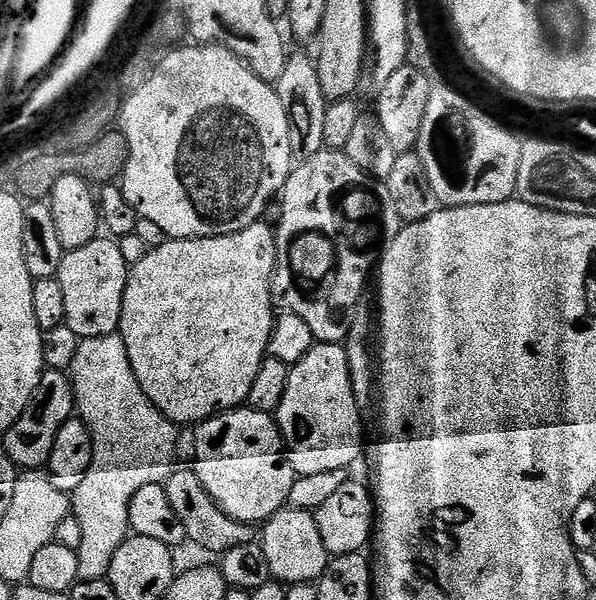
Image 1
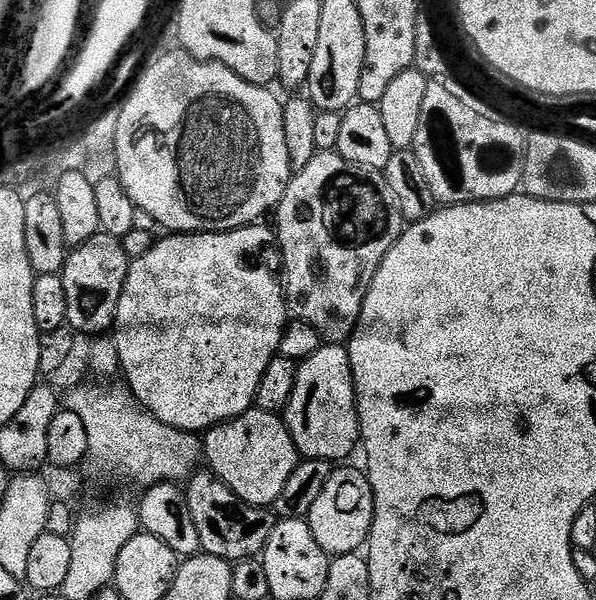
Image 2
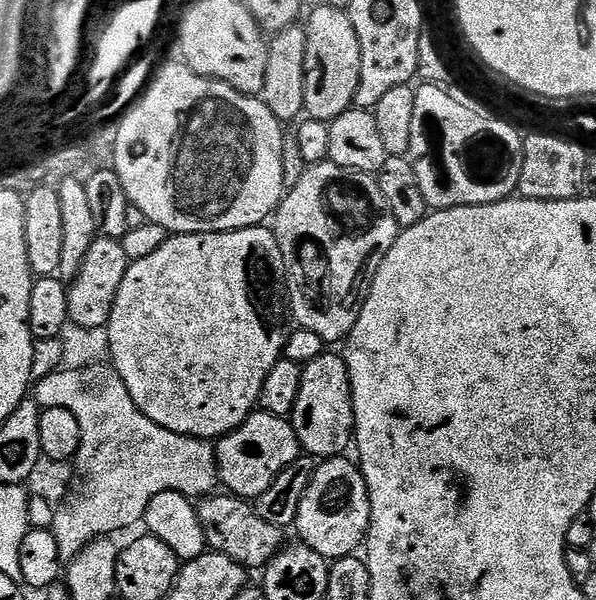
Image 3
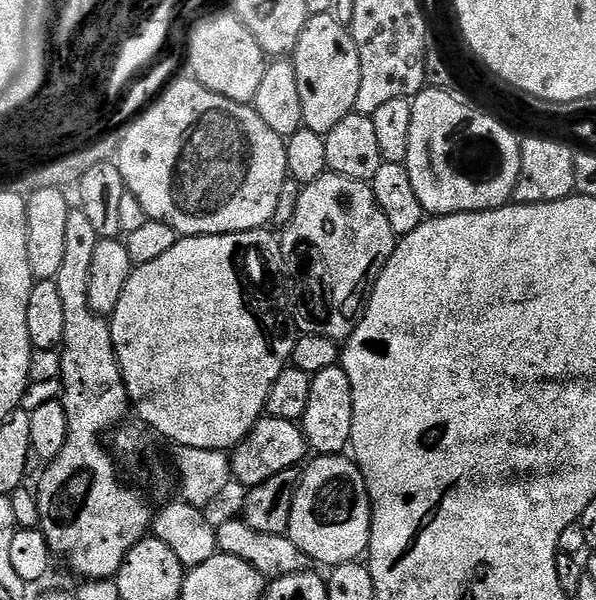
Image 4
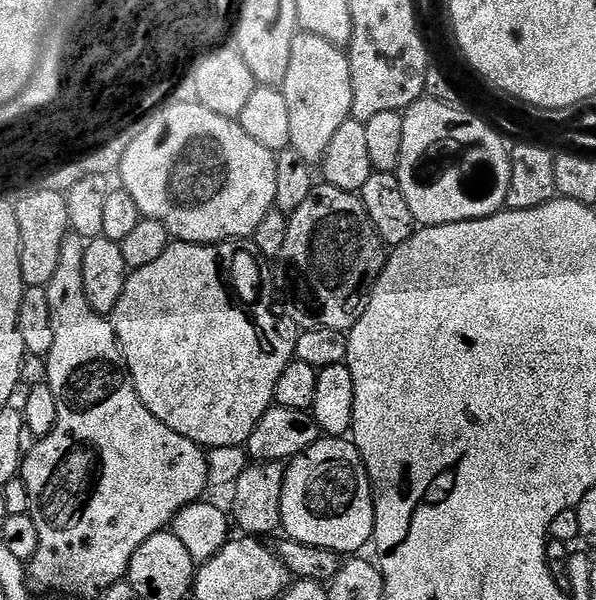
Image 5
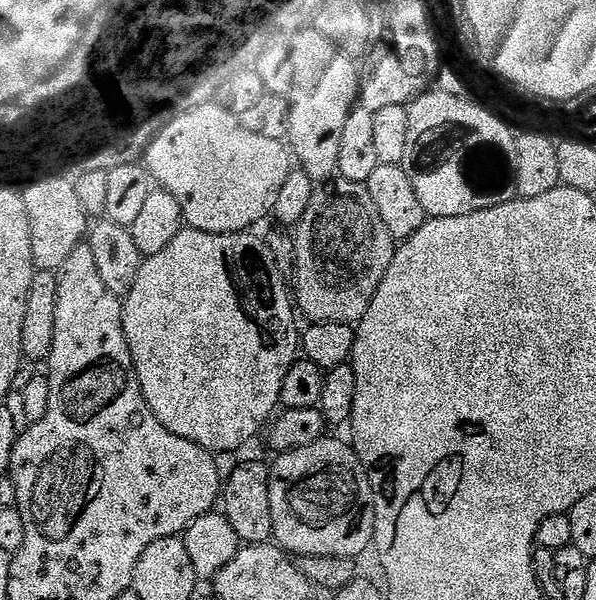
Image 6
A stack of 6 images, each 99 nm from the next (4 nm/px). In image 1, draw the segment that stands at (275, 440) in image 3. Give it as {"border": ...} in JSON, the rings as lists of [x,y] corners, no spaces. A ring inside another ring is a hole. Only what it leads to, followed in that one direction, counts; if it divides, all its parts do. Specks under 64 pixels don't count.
{"border":[[[247,406],[219,412],[195,425],[196,461],[200,482],[235,520],[249,526],[267,522],[288,504],[298,475],[280,426],[269,413]]]}

